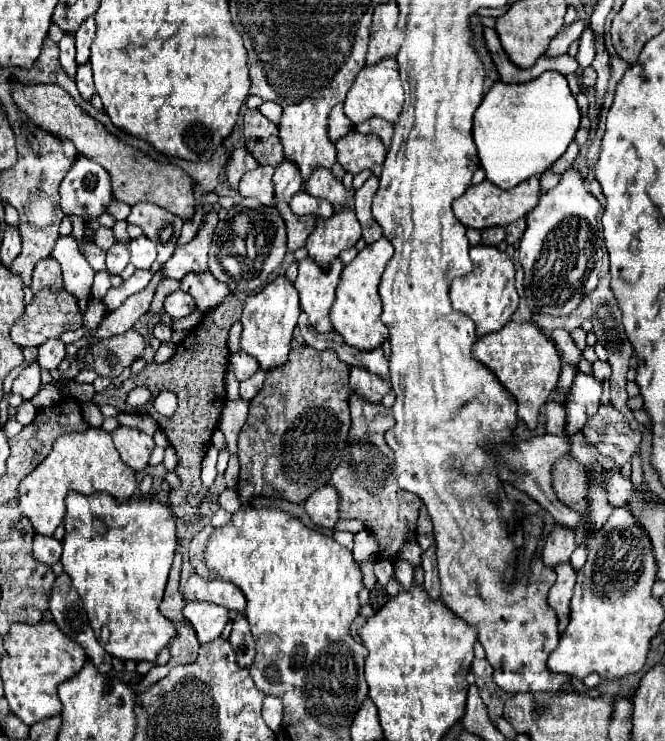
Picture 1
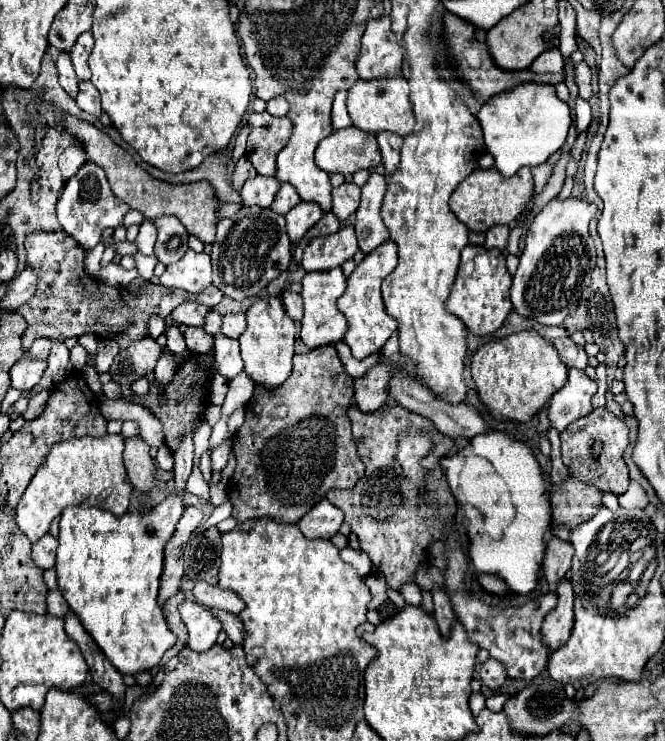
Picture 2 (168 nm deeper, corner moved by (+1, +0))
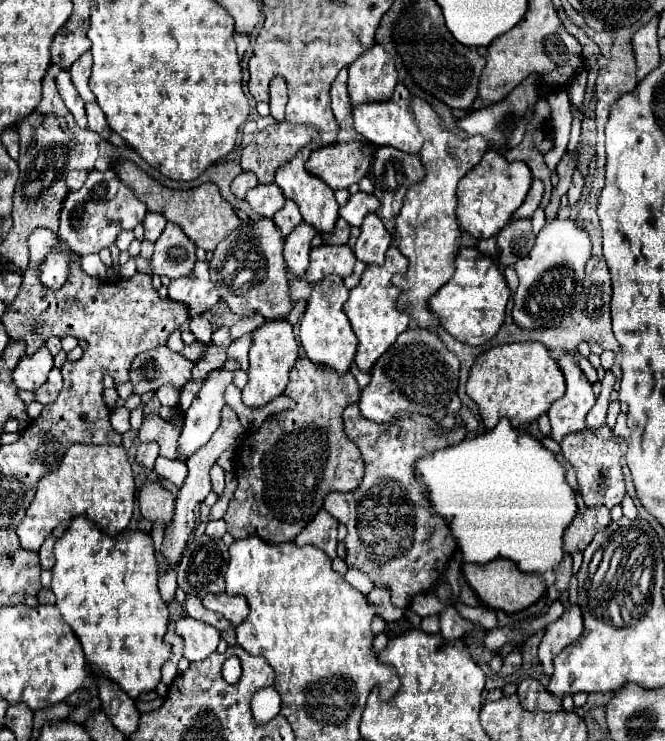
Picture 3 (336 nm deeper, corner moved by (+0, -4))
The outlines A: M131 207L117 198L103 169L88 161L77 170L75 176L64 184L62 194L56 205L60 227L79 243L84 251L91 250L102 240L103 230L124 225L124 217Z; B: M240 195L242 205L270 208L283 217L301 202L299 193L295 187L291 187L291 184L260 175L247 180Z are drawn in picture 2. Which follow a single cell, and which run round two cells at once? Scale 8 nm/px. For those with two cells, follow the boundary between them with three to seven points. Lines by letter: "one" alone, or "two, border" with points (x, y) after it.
A: one
B: two, border (282, 183), (278, 187), (270, 207)

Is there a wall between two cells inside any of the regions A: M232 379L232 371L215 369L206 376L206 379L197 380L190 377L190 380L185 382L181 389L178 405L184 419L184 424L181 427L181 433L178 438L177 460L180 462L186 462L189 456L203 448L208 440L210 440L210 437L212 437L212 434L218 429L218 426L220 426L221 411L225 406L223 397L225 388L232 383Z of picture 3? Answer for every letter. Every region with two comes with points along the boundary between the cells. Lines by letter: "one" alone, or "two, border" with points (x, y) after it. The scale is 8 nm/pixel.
A: two, border (205, 379), (195, 396), (184, 413)

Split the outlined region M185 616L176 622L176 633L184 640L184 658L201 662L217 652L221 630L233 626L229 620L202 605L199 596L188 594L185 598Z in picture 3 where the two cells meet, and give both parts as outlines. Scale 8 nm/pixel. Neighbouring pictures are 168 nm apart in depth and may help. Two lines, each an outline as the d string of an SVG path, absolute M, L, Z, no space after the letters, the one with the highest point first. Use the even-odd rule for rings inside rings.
M188 594L185 598L185 614L196 620L200 620L205 624L210 624L212 627L221 630L226 630L233 626L229 620L217 614L217 612L210 611L202 605L201 599L199 596L193 596Z
M183 616L176 622L176 633L184 640L184 658L190 662L201 662L217 652L221 632L196 618Z

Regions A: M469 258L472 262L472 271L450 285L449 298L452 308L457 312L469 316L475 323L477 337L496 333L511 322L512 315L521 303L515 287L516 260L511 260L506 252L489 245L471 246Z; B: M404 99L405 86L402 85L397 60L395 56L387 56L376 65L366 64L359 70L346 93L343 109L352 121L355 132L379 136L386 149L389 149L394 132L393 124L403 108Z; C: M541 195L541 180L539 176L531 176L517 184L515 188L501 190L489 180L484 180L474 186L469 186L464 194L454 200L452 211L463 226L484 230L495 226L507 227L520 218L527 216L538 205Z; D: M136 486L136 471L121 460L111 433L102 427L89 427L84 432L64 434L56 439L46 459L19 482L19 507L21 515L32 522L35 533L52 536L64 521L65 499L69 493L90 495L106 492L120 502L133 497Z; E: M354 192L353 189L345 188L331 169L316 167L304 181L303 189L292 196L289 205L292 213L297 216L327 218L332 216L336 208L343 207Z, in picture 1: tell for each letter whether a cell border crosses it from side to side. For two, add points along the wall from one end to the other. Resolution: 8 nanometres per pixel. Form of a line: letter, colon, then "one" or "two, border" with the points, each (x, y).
A: one
B: two, border (354, 125), (374, 115), (387, 120), (392, 125)
C: one
D: one
E: two, border (303, 188), (311, 195), (325, 199), (335, 208)

